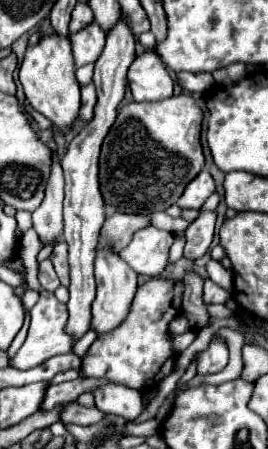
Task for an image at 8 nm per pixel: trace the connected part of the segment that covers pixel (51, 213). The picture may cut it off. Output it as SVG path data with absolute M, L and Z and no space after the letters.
M53 155L53 171L45 189L45 199L39 209L33 211L33 229L45 245L63 241L63 171L57 155Z

